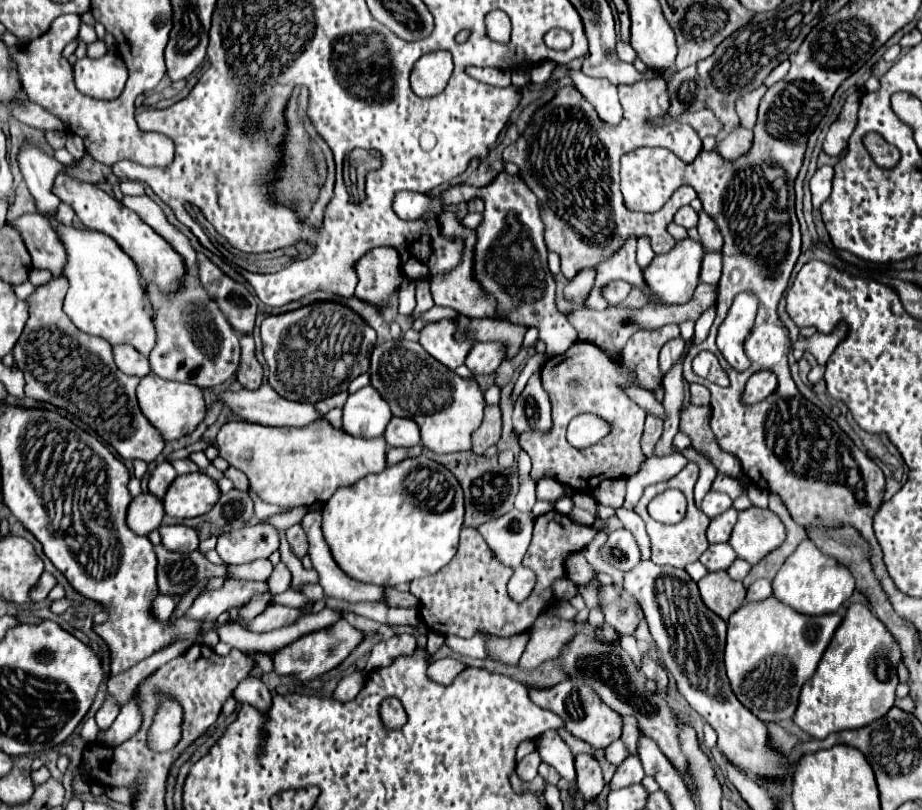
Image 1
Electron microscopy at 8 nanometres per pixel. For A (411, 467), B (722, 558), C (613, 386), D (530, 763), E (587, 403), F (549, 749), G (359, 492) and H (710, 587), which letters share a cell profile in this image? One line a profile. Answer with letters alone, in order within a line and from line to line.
A G
B
C E
D
F
H

